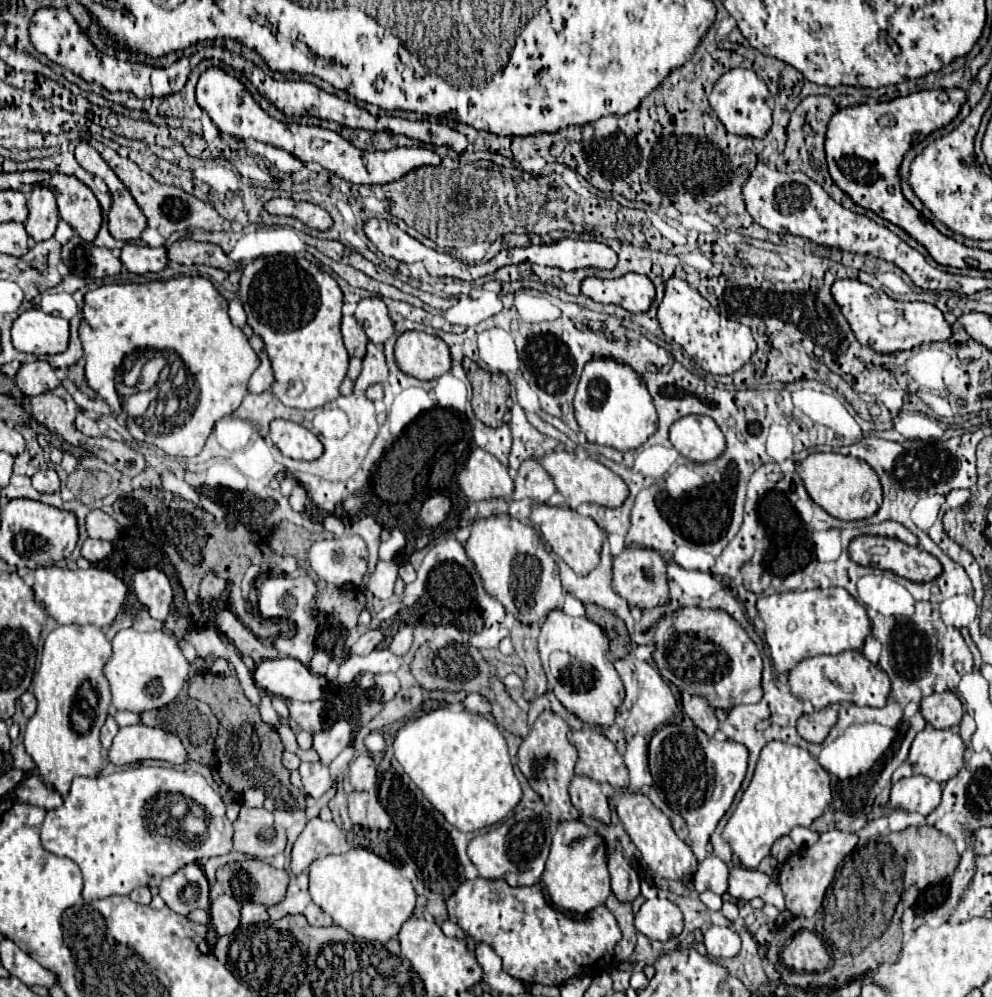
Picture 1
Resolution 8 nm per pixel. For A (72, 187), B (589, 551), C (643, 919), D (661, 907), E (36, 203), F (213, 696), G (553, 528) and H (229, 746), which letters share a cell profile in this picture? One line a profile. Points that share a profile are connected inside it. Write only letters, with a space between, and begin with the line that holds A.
A
B G
C D
E
F H

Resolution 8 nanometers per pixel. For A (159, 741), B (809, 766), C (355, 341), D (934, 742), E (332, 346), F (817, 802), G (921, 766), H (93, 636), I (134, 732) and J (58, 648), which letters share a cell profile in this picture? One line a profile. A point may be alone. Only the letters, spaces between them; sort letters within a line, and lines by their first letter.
A I
B F
C
D G
E
H J

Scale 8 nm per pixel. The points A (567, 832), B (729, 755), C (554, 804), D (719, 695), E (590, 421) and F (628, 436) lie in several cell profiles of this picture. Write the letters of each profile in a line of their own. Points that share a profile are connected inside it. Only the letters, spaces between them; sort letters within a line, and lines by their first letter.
A
B
C
D
E F

